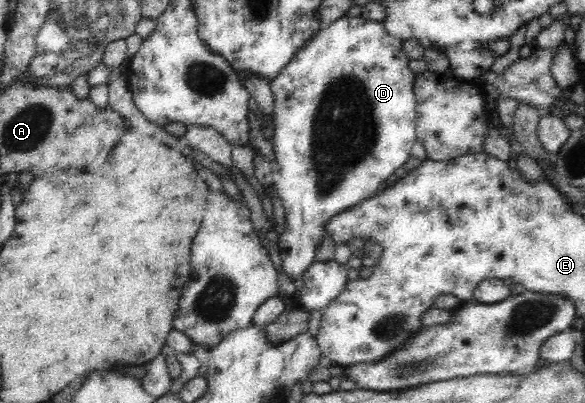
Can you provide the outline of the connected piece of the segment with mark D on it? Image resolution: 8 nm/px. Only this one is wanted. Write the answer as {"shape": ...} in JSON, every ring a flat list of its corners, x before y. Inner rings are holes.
{"shape":[[341,17,329,27,317,31,309,43,295,55,289,63,279,71,275,79,271,79,270,86,274,95,273,117,274,136,271,138,275,159,279,164,279,171,275,176,273,185,280,196,284,210,286,212,286,224,278,229,279,240,275,243,280,248,283,259,282,271,285,275,297,279,305,273,306,269,315,263,317,247,321,243,321,238,325,238,325,223,333,219,335,215,341,215,342,211,361,203,364,199,369,199,378,194,387,182,387,179,397,171,411,156,411,146,416,141,416,95,413,89,415,83,415,72,409,67,409,57,403,52,403,40,397,39,385,30,382,23,364,19,363,17]]}

